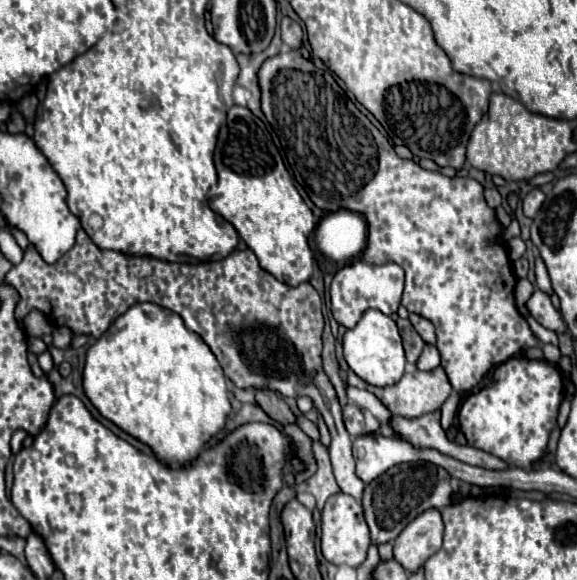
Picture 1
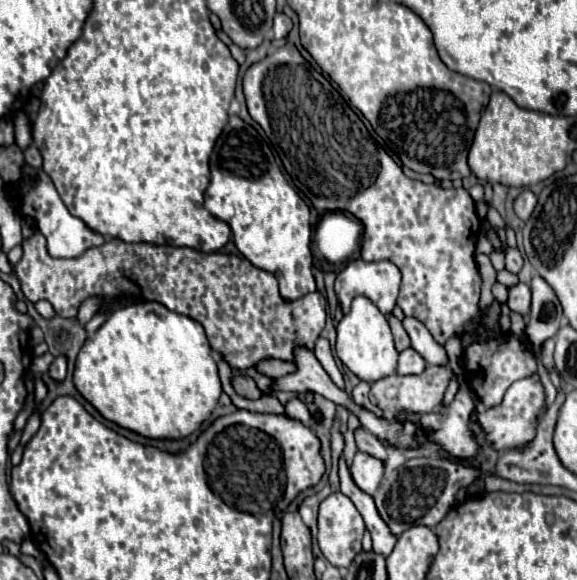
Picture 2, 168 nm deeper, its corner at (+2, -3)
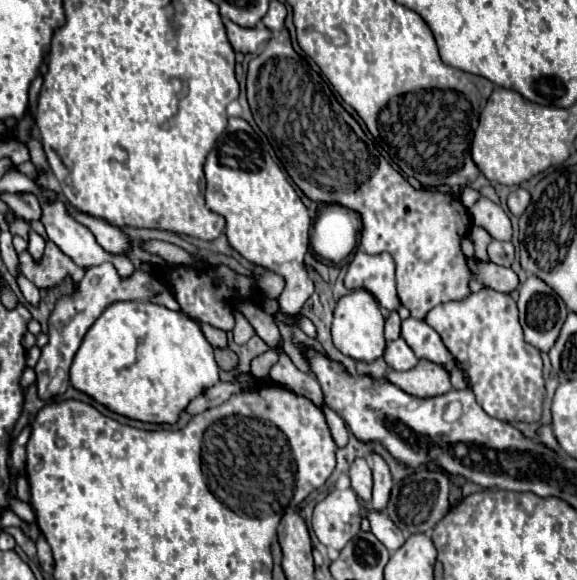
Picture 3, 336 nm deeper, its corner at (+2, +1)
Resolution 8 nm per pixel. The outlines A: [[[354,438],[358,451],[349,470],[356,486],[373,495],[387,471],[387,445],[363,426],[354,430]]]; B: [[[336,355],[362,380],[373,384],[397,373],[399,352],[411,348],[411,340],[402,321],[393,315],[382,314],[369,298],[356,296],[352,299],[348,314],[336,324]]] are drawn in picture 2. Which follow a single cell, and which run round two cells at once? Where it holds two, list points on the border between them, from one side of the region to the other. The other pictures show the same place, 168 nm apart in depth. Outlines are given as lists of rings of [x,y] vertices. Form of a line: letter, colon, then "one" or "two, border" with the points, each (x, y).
A: two, border (358, 449), (372, 455), (385, 461)
B: two, border (387, 317), (394, 347), (398, 353)

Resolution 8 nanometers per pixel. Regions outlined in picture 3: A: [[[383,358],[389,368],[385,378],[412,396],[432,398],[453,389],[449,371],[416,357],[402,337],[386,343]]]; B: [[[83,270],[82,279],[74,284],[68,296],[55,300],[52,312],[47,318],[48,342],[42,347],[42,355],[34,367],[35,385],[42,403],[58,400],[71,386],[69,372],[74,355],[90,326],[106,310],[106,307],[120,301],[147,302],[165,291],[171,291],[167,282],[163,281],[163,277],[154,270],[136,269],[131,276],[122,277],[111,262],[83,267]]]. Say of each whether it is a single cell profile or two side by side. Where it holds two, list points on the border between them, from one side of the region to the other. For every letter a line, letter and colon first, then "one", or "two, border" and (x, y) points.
A: two, border (419, 359), (409, 369), (389, 369)
B: one

